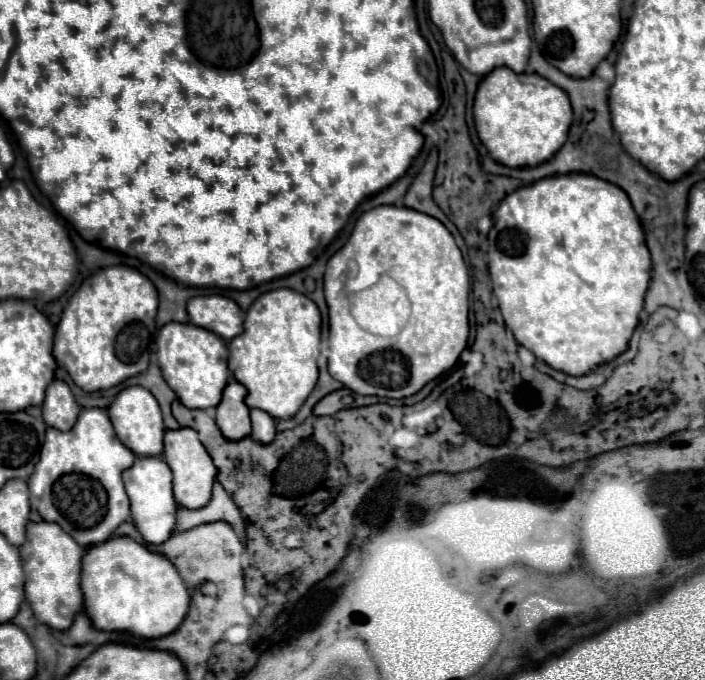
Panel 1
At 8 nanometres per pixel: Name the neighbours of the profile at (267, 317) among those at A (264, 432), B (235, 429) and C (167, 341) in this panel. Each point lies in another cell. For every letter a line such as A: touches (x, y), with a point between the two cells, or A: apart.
A: touches (265, 412)
B: touches (246, 394)
C: touches (228, 359)

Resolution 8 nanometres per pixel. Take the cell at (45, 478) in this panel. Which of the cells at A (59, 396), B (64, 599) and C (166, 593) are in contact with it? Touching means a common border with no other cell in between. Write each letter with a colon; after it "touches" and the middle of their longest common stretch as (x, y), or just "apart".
A: touches (70, 428)
B: touches (66, 531)
C: touches (99, 542)

